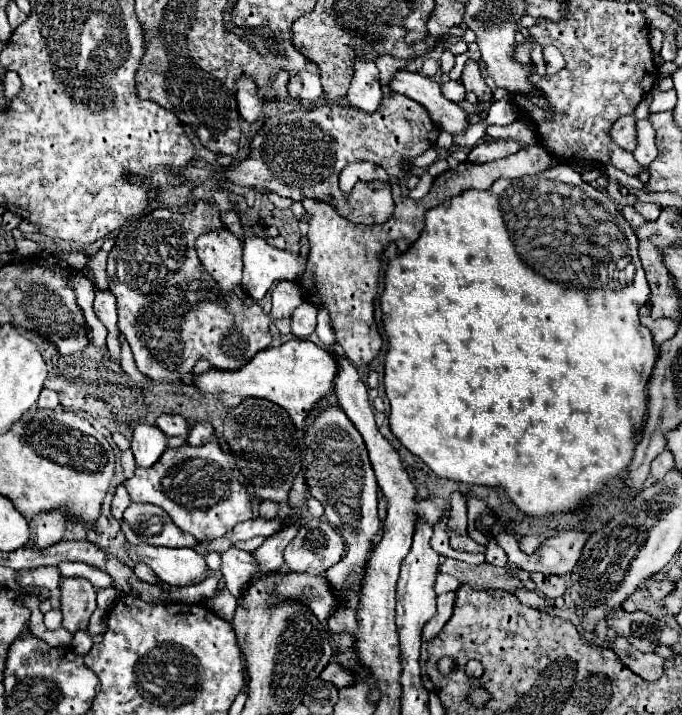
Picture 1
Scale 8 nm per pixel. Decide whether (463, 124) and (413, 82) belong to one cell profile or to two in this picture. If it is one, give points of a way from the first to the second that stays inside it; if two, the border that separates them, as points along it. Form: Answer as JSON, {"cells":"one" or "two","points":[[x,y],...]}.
{"cells":"one","points":[[439,101]]}

